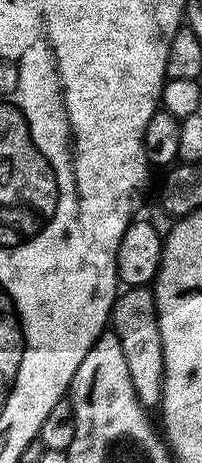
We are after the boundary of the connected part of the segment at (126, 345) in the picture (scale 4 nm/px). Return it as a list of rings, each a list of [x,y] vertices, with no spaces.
[[[150,286],[128,287],[116,298],[111,308],[110,322],[121,341],[125,361],[129,364],[129,377],[144,408],[152,409],[164,402],[164,343],[159,328],[158,307],[155,293]]]

